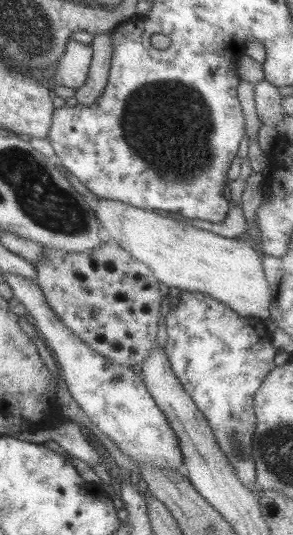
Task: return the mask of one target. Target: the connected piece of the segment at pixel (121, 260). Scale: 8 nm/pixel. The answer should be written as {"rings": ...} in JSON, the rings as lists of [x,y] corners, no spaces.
{"rings":[[[111,241],[92,251],[77,254],[65,254],[46,245],[42,245],[42,248],[43,258],[33,265],[35,284],[40,288],[54,315],[72,334],[78,336],[101,357],[130,368],[133,364],[142,364],[142,359],[157,344],[158,315],[164,315],[167,308],[164,297],[158,293],[159,283],[151,271]]]}

